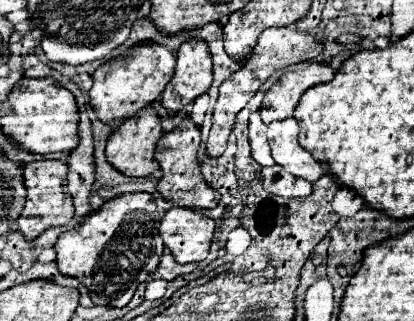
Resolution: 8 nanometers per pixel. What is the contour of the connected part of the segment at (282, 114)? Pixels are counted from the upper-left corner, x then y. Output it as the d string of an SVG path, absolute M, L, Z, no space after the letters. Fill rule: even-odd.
M312 62L306 68L282 74L280 80L264 94L262 108L260 108L262 120L266 124L270 124L276 120L290 118L294 108L298 106L300 96L316 84L330 82L334 78L334 74L336 74L336 70L332 66L318 64L318 62Z

